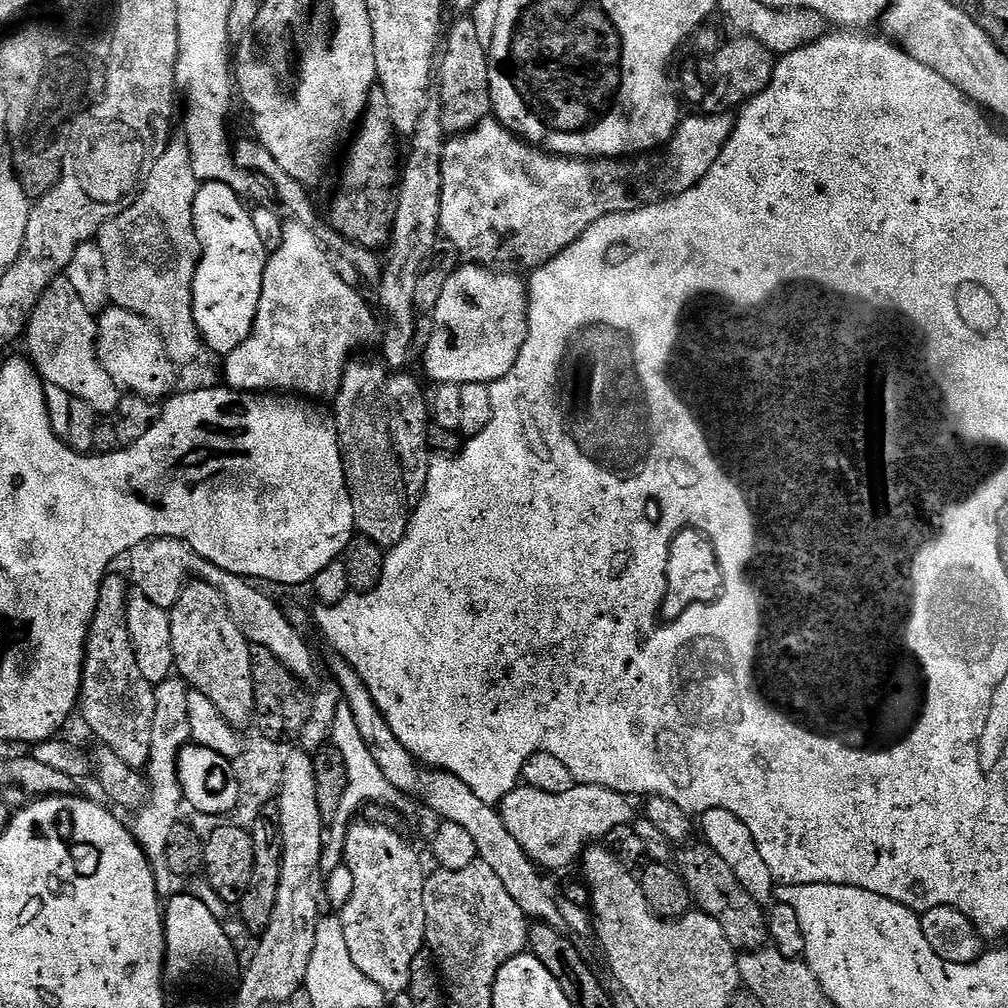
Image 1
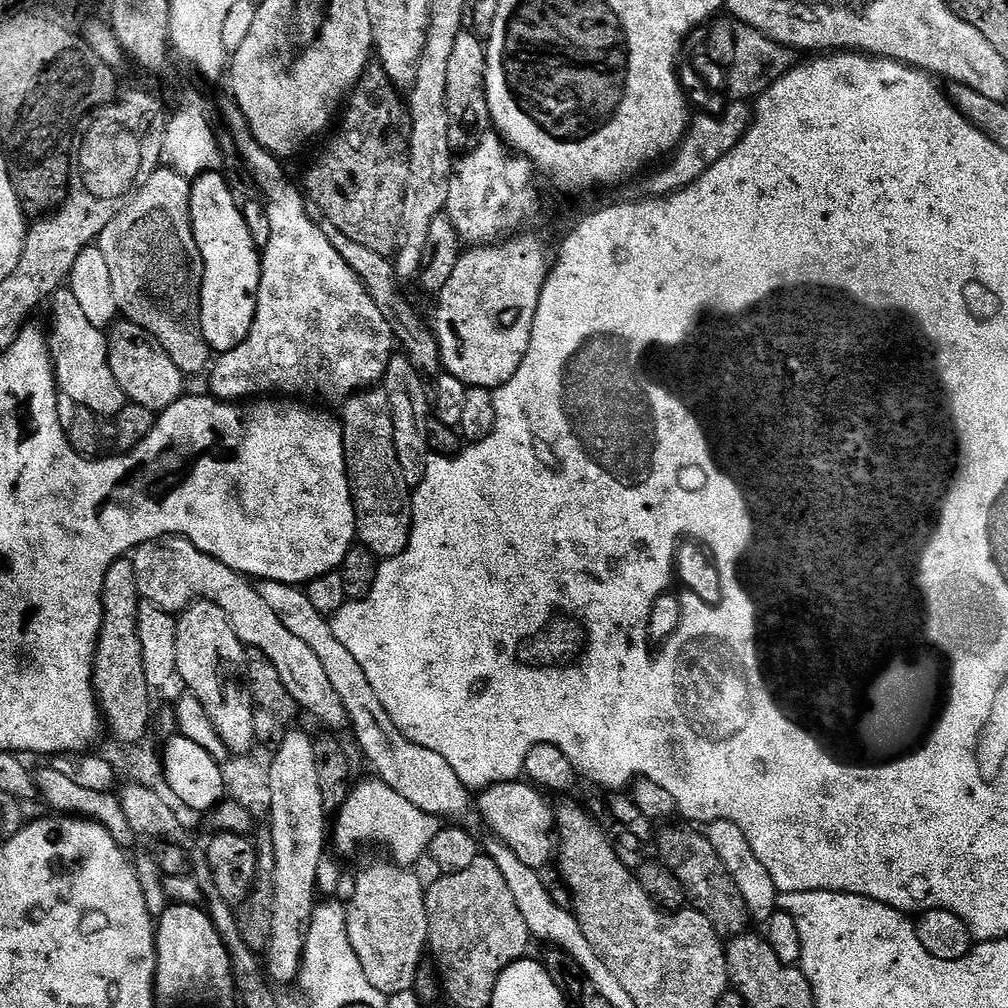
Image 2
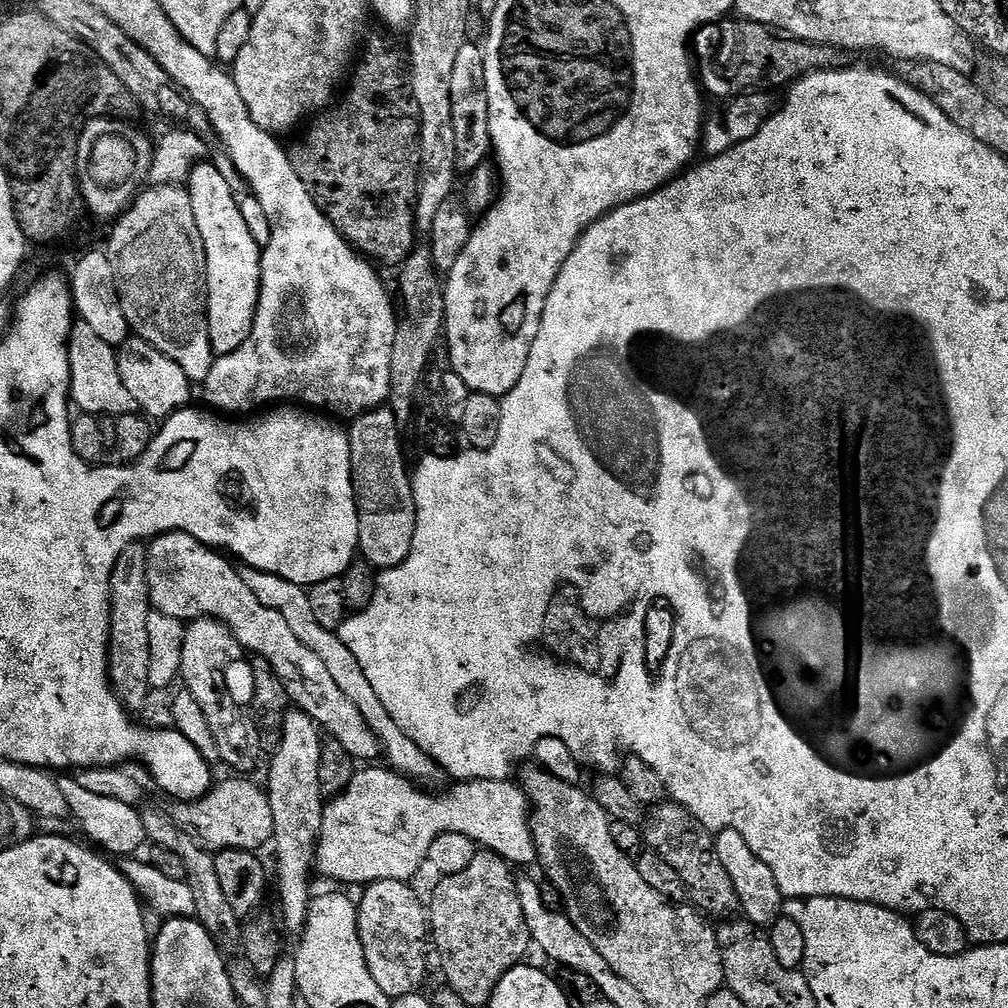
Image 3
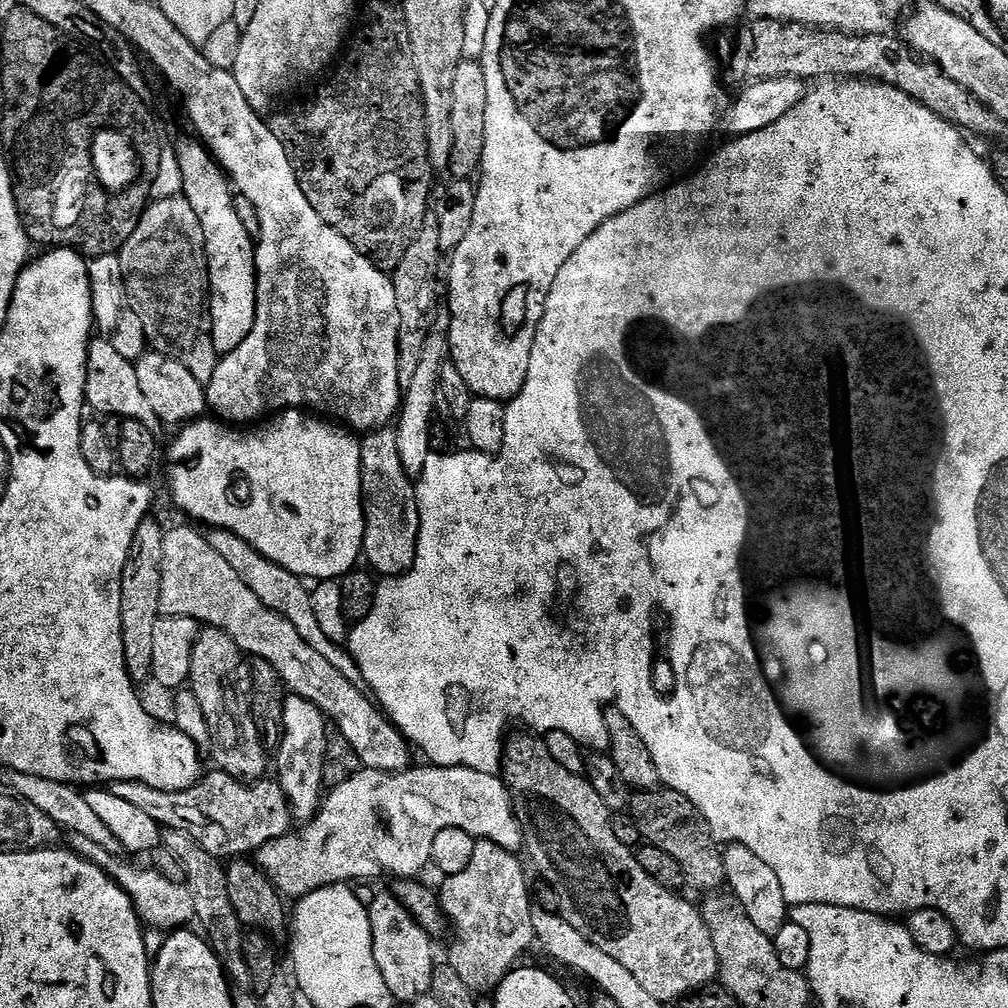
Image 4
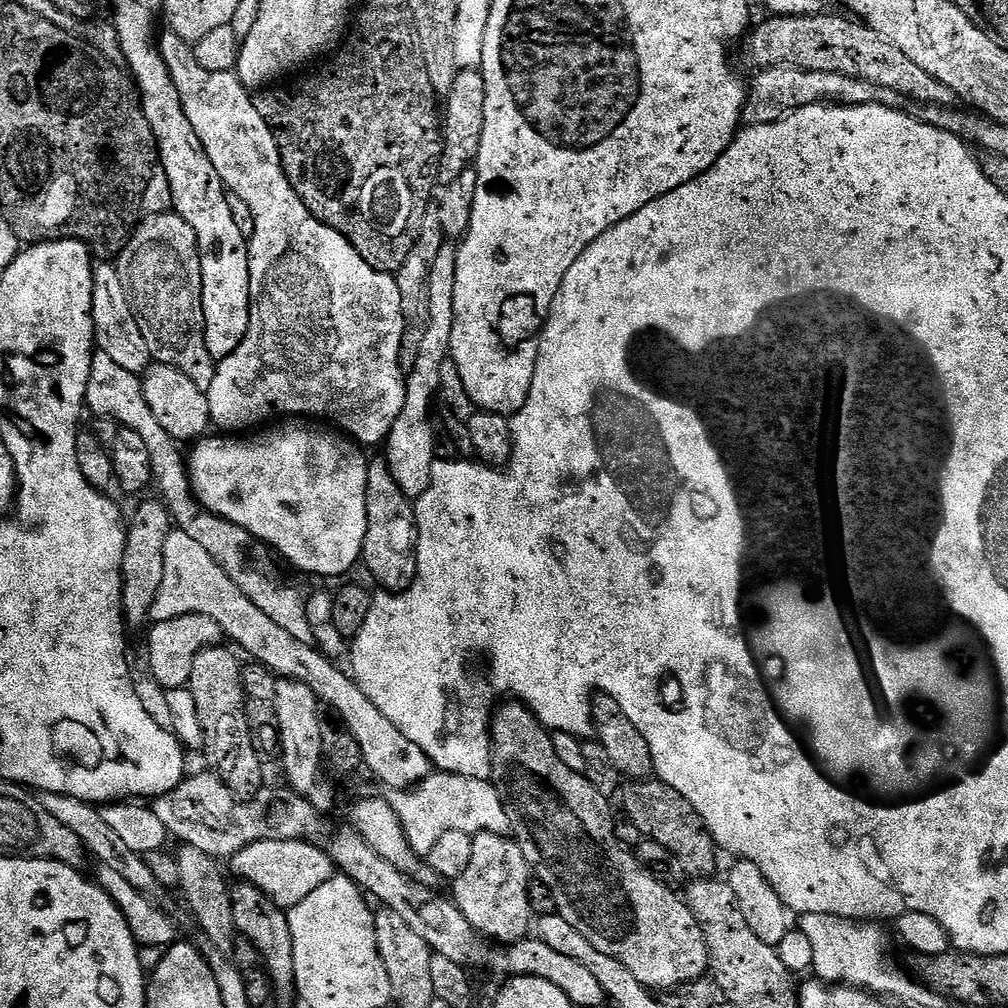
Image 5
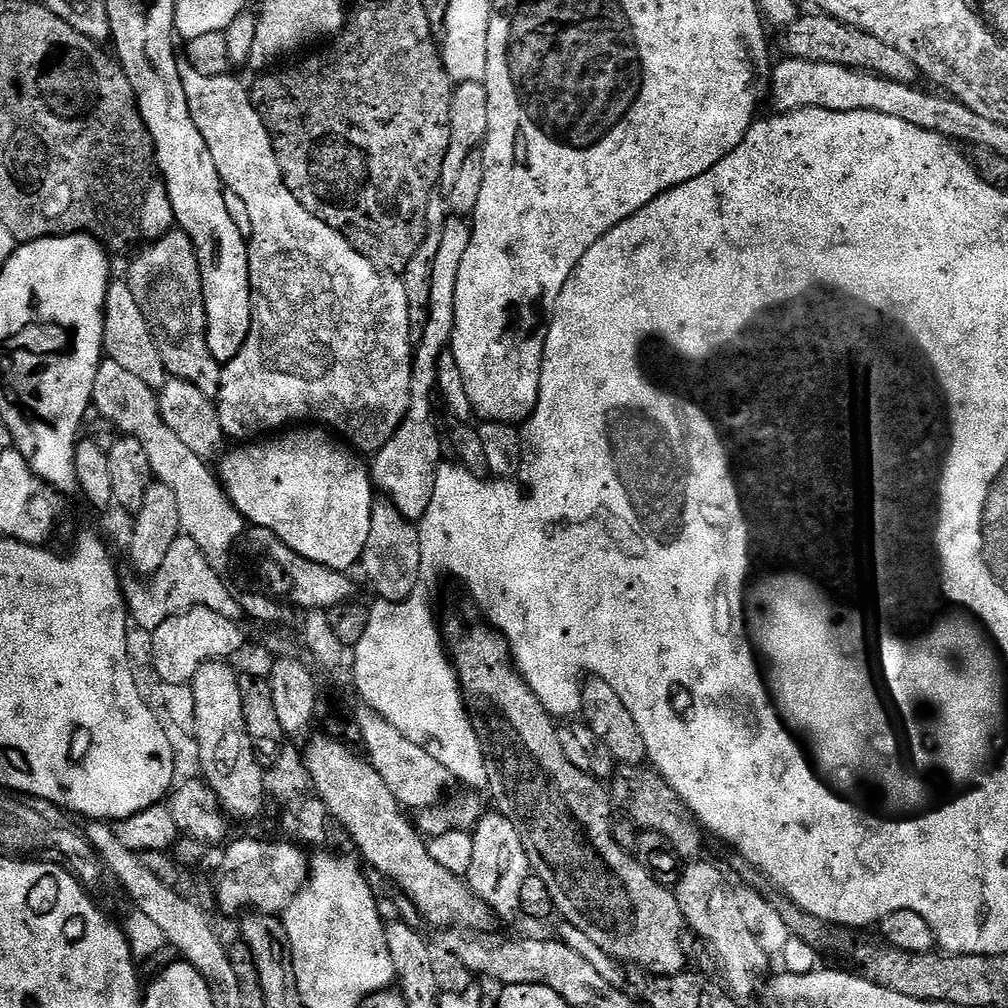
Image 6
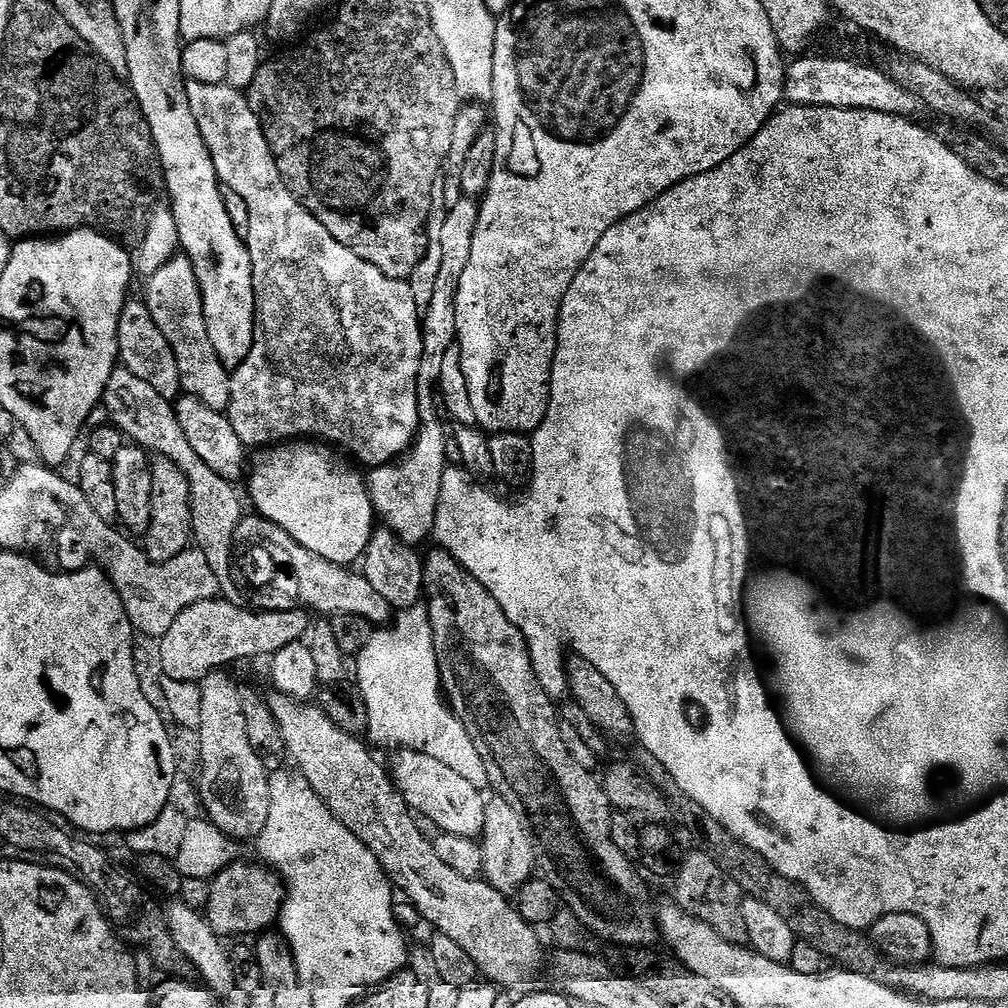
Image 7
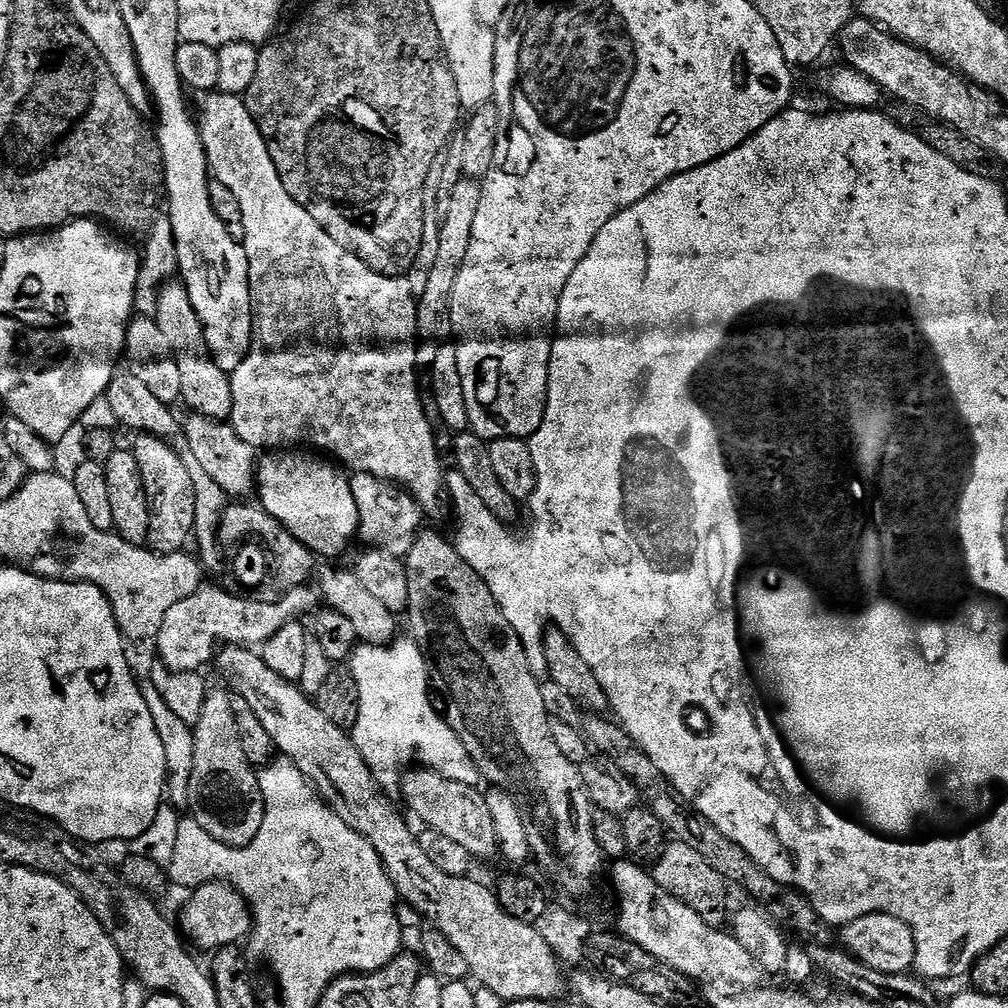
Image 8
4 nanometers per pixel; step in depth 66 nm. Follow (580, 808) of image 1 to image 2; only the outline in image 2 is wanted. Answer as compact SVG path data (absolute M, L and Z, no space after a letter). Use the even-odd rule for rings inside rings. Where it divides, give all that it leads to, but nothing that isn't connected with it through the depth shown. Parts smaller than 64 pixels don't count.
M520 780L495 784L483 789L478 796L478 812L484 815L488 823L487 831L506 842L506 846L518 854L518 859L526 862L526 866L537 870L544 870L558 856L556 813L554 804L547 799L551 800L541 789Z

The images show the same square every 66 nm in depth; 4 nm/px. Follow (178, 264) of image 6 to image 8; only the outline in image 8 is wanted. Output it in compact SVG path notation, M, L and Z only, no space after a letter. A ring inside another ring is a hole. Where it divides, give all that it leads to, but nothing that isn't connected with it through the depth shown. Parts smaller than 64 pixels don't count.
M168 282L161 287L154 319L162 334L166 334L166 342L170 342L178 362L178 370L182 370L182 397L186 404L188 400L189 406L192 407L189 409L217 422L227 421L234 410L232 377L214 362L212 351L206 342L206 334L202 330L202 322L183 283Z

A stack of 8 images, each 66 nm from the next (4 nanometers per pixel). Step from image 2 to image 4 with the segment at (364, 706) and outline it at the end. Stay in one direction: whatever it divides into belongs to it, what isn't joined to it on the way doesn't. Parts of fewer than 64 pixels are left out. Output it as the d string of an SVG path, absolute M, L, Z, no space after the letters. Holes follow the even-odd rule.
M212 530L207 533L207 537L210 546L214 546L218 554L222 554L222 558L236 571L238 578L242 578L242 582L246 582L246 586L254 590L254 595L258 597L258 602L262 602L262 606L286 618L286 622L290 622L290 626L294 626L294 630L302 634L302 642L318 650L318 654L322 654L322 658L326 658L326 662L330 662L330 666L334 666L334 670L338 670L342 678L346 678L351 684L359 685L361 683L360 671L354 662L352 653L348 651L347 647L330 642L330 638L326 638L326 633L319 628L318 621L314 619L314 606L310 606L312 594L309 585L301 577L290 574L290 570L282 566L269 564L266 557L258 554L233 532Z

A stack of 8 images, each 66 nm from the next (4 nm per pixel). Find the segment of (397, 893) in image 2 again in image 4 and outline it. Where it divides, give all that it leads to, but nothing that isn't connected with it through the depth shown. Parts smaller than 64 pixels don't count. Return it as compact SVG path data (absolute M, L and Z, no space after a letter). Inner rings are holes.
M391 892L376 896L368 904L368 917L374 946L374 962L382 970L382 978L397 1002L404 1006L412 1005L415 1000L429 995L432 990L432 975L438 960L432 953L433 937L428 936L412 916L398 902Z

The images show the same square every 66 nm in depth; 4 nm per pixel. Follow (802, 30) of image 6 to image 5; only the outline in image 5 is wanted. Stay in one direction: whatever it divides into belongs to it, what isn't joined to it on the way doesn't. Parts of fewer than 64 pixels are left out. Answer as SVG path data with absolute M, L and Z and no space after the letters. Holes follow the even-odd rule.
M769 15L760 25L751 29L748 52L760 63L761 69L774 64L789 64L802 70L837 72L866 82L874 82L888 90L894 90L906 100L917 100L917 105L957 103L958 97L950 86L938 82L934 74L926 74L898 46L884 40L882 34L863 22L844 16L774 16Z

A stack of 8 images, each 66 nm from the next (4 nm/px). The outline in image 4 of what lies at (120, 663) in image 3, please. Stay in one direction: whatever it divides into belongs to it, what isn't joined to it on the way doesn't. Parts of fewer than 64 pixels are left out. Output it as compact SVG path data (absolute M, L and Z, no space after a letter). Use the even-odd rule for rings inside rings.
M155 519L143 520L134 534L134 542L128 551L128 561L122 570L120 579L120 605L122 606L122 642L124 643L125 664L128 675L133 681L148 680L152 675L152 659L154 658L154 626L160 619L160 591L162 590L162 568L166 555L166 532L159 528Z

